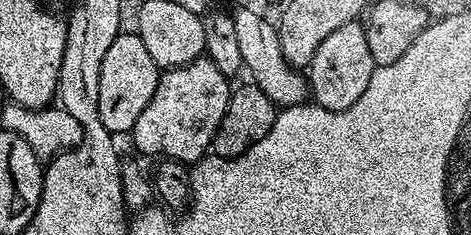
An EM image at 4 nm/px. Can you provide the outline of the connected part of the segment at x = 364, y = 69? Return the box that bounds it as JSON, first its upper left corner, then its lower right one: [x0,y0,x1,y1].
[308,23,375,112]

